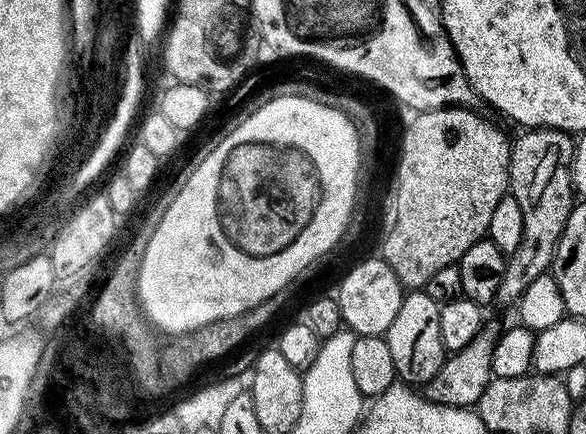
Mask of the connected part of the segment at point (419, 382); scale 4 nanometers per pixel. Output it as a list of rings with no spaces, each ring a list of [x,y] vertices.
[[[405,292],[398,307],[398,315],[394,315],[394,323],[390,323],[388,328],[386,340],[390,347],[390,356],[394,358],[396,376],[409,386],[423,387],[438,373],[438,367],[442,367],[442,363],[446,360],[446,350],[438,328],[440,306],[441,302],[430,299],[428,293]]]

